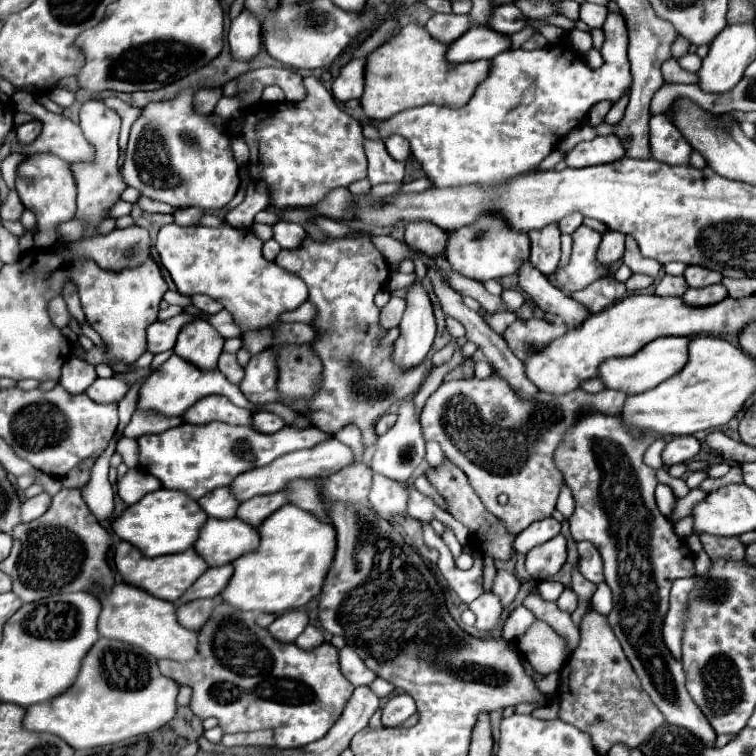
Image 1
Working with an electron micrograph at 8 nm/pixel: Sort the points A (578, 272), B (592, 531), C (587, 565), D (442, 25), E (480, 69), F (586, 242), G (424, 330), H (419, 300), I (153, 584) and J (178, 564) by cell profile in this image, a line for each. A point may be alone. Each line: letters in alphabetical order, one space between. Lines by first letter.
A F
B
C
D
E
G H
I J

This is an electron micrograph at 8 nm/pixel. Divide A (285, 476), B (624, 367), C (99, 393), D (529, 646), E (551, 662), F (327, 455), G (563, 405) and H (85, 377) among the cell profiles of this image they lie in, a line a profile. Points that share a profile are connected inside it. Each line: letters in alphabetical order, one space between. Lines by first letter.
A F
B
C
D E
G
H

